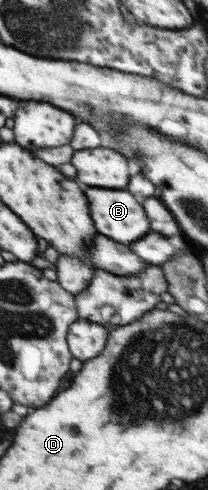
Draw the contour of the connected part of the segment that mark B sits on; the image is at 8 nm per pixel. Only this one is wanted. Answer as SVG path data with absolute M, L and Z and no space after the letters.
M90 187L86 191L90 195L90 205L94 211L94 221L100 233L110 235L112 239L118 239L120 243L130 246L150 233L150 219L144 209L144 205L130 193L130 191L116 191L116 189L102 189L102 187Z

